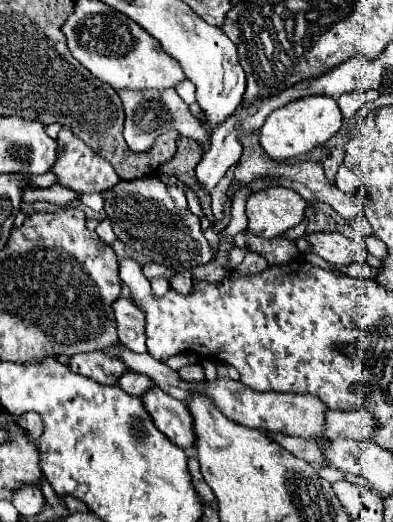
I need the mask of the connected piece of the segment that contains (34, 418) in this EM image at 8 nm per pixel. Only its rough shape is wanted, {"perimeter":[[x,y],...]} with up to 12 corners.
{"perimeter":[[37,412],[21,416],[21,426],[33,440],[43,434],[43,420]]}

